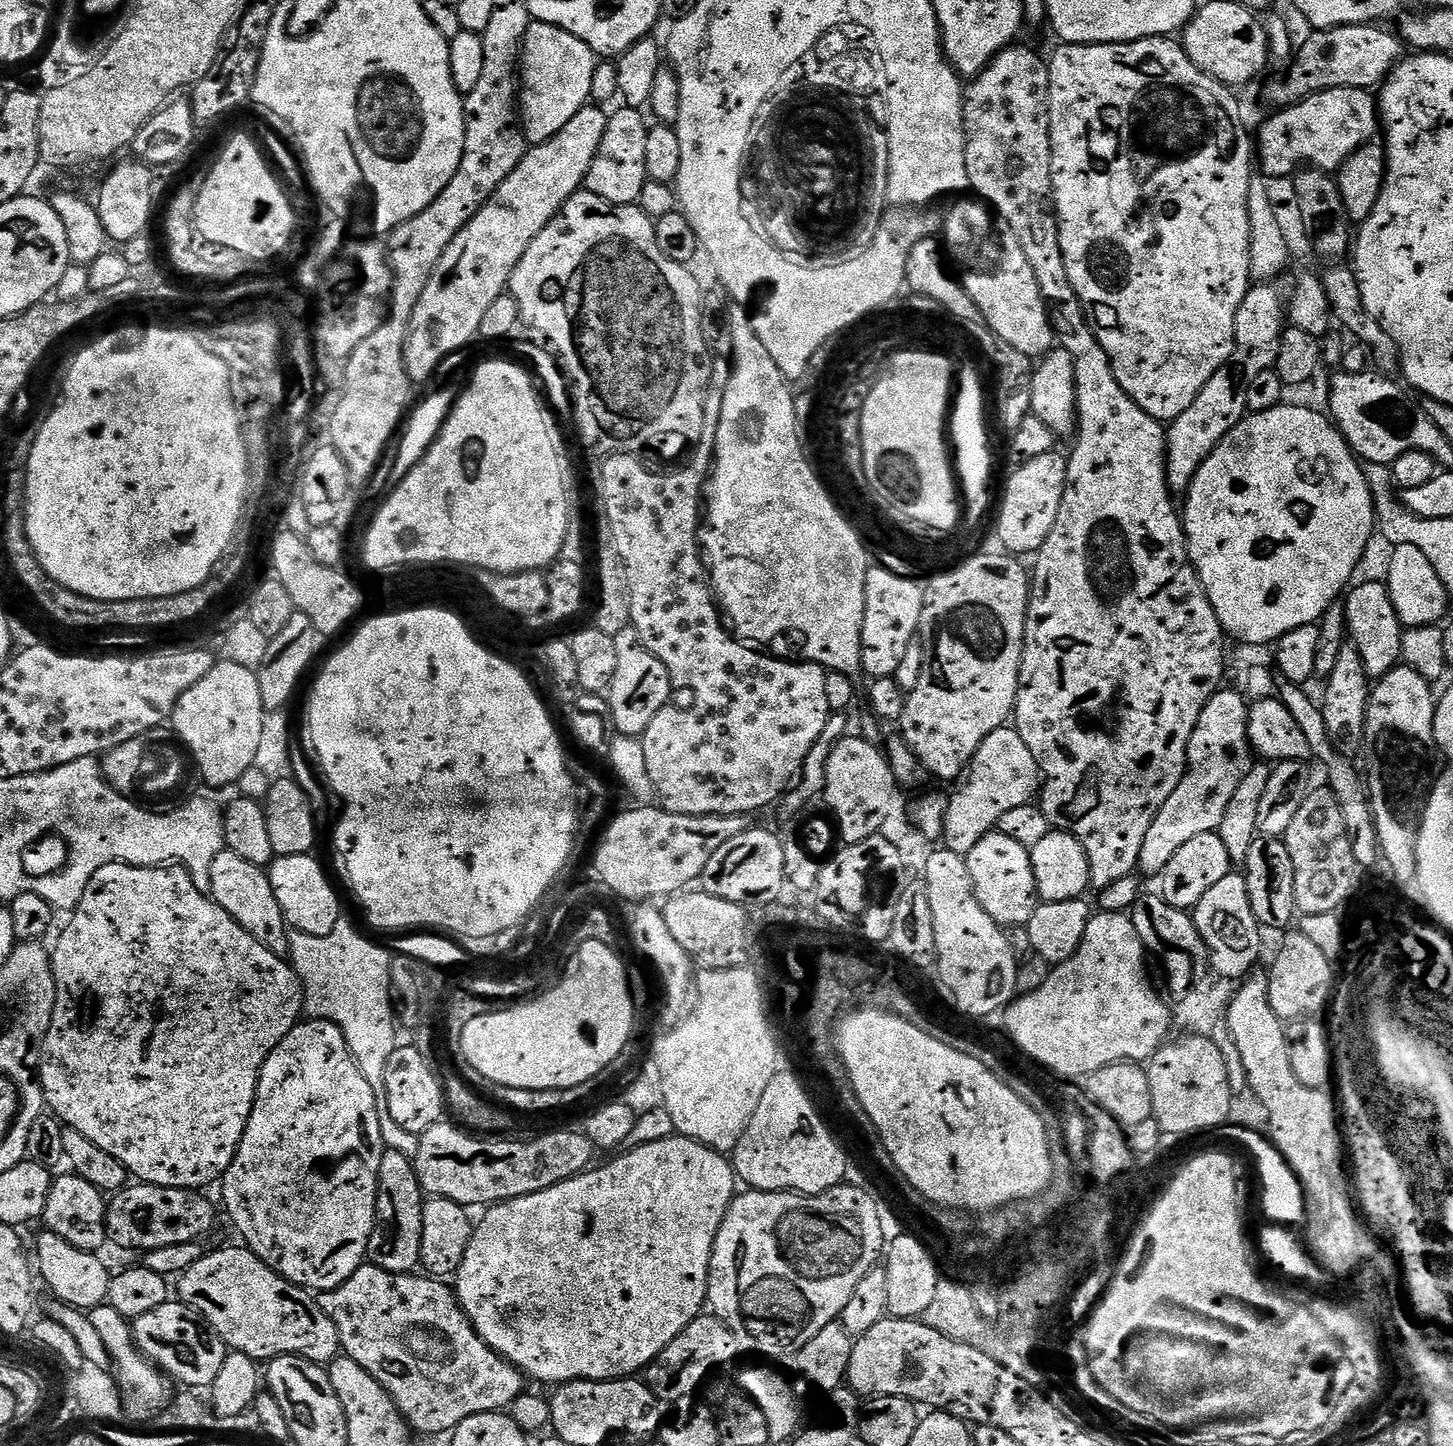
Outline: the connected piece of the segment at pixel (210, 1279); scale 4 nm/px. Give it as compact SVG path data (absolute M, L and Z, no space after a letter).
M246 1246L240 1248L220 1248L217 1252L209 1251L198 1262L194 1262L194 1266L190 1266L187 1270L179 1273L178 1281L180 1280L180 1296L179 1299L185 1304L189 1304L194 1310L198 1310L206 1318L206 1322L214 1329L222 1338L222 1342L228 1345L233 1352L244 1352L252 1360L257 1362L267 1362L278 1358L279 1356L301 1356L310 1362L327 1366L335 1356L341 1355L340 1335L338 1334L338 1326L326 1314L326 1310L322 1310L319 1299L309 1289L299 1288L297 1284L292 1284L286 1278L282 1278L272 1267L266 1262L259 1260L254 1253Z

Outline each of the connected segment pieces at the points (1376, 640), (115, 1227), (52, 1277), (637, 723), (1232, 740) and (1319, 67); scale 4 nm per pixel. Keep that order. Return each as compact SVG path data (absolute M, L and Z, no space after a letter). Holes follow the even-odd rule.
M1369 582L1353 587L1343 601L1344 613L1348 619L1347 635L1361 652L1362 662L1369 677L1385 676L1401 663L1404 625L1400 623L1394 602L1385 582ZM1352 592L1352 593L1351 593Z
M129 1183L108 1200L108 1213L106 1214L108 1239L120 1248L141 1248L141 1253L144 1254L153 1252L162 1246L191 1244L199 1241L204 1238L200 1236L206 1235L213 1228L216 1220L214 1206L204 1195L203 1191L191 1188L163 1188L153 1184Z
M40 1230L40 1233L36 1236L36 1256L34 1252L34 1264L38 1269L39 1279L40 1276L44 1279L45 1286L56 1295L55 1299L59 1303L69 1304L72 1308L91 1310L101 1307L107 1301L113 1273L111 1271L108 1272L107 1266L99 1260L100 1258L95 1252L78 1250L78 1246L70 1246L70 1242L58 1238L58 1234L54 1234L53 1232Z
M629 627L615 637L617 644L618 664L615 667L613 681L610 682L606 699L610 714L611 726L621 736L643 737L646 726L654 722L654 714L658 710L669 707L672 699L672 679L654 654L642 646L642 638L638 638L636 629Z
M1218 690L1206 702L1188 743L1188 768L1182 782L1178 782L1174 794L1166 798L1166 806L1158 810L1146 833L1146 842L1142 842L1138 868L1145 877L1159 877L1166 862L1170 862L1190 838L1219 829L1222 814L1226 814L1226 806L1230 806L1230 798L1234 790L1238 790L1238 782L1248 773L1254 756L1248 742L1250 704L1243 691L1224 691Z
M1355 24L1341 28L1326 28L1311 33L1304 45L1295 49L1288 73L1272 80L1264 88L1264 100L1273 109L1288 108L1331 88L1366 88L1376 90L1388 79L1393 68L1402 59L1402 41L1395 31L1387 32L1384 26Z

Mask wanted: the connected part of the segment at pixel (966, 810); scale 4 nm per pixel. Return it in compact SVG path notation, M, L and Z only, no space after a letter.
M1005 726L994 730L994 734L990 734L990 738L986 738L986 742L982 742L982 746L978 746L974 758L968 763L966 775L953 788L956 789L951 790L948 797L942 844L954 854L967 857L968 852L974 850L974 846L978 846L978 842L982 842L984 835L999 825L1002 814L1007 814L1017 806L1026 806L1037 799L1042 788L1042 777L1034 754L1030 754L1030 746L1026 746L1026 742L1022 742L1015 727Z

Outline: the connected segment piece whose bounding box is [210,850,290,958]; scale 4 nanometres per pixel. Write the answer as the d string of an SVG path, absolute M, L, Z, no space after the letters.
M222 851L214 858L214 866L210 866L210 895L246 934L250 934L270 954L281 958L289 955L288 937L290 929L284 921L282 906L278 906L278 898L274 898L274 886L270 886L270 878L265 869L254 866L254 862L246 862L246 858L238 858L238 854Z

